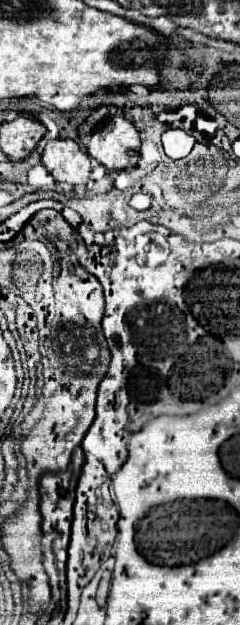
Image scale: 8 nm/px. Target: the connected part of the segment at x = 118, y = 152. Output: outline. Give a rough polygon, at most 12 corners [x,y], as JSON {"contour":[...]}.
{"contour":[[113,115],[87,153],[109,171],[137,165],[135,125]]}

